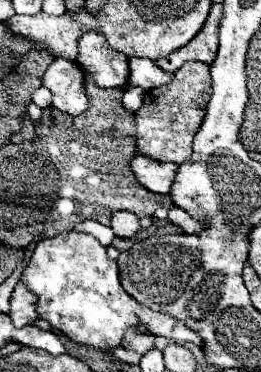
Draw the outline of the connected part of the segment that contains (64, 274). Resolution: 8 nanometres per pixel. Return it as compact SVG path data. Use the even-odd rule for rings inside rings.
M71 230L41 240L21 280L39 298L37 314L47 320L51 328L63 332L77 344L99 350L115 350L121 344L125 330L135 328L145 334L163 336L177 342L193 342L203 350L203 342L197 332L189 330L171 314L153 312L147 306L141 306L123 290L117 262L111 260L105 252L105 246L101 246L89 234Z

